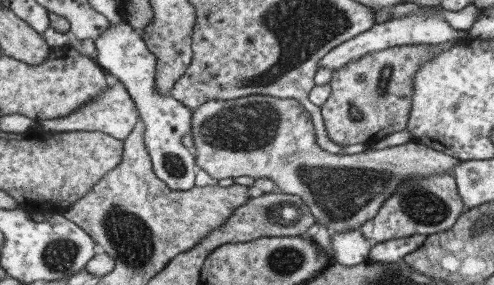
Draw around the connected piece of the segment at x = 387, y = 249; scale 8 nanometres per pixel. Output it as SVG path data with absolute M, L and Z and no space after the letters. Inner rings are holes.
M416 234L407 238L390 238L372 245L368 252L368 261L381 263L400 262L406 254L422 246L425 236Z

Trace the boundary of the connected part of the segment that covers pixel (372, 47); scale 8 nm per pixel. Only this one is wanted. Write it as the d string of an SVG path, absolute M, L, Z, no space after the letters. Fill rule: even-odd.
M417 9L414 13L403 15L396 19L387 19L385 22L377 23L369 27L365 32L357 34L353 38L342 42L340 45L329 50L323 58L319 59L316 64L316 73L313 77L314 85L324 85L330 81L330 76L339 67L351 62L352 60L361 58L365 54L383 50L383 48L393 48L393 46L411 46L418 44L441 44L442 42L449 42L455 40L467 40L466 32L458 31L449 26L449 23L434 15L433 13L424 13Z

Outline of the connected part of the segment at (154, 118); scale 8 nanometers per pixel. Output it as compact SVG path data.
M124 21L117 24L109 23L104 31L94 40L95 62L102 68L109 79L121 81L129 98L136 106L139 119L144 126L144 147L149 155L153 174L167 185L169 190L187 191L194 185L195 173L194 157L181 143L181 136L192 130L192 112L170 93L162 95L156 91L155 56L145 48L138 30Z

